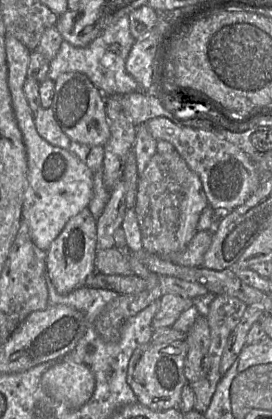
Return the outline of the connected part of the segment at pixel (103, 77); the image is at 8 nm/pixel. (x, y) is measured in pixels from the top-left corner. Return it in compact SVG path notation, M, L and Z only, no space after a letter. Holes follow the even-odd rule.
M123 16L114 24L108 26L97 38L86 47L75 47L63 40L55 58L50 62L47 79L55 82L59 75L69 72L85 74L94 86L104 95L124 95L139 90L136 80L126 71L125 63L135 39L130 33L129 16ZM118 43L120 52L113 54L108 47Z

